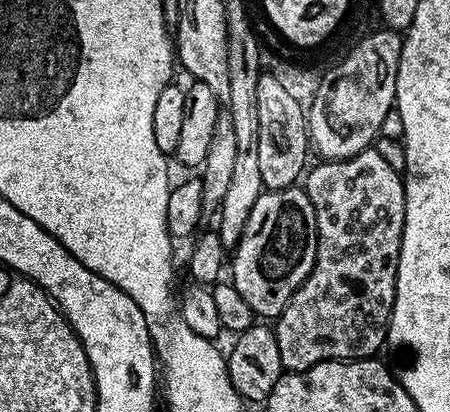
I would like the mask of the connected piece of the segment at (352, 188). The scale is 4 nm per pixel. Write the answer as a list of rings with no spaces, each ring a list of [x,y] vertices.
[[[375,147],[363,149],[358,155],[347,157],[341,161],[321,160],[316,164],[313,164],[307,170],[302,181],[304,194],[308,196],[310,203],[314,203],[316,234],[318,235],[316,262],[310,271],[310,275],[300,284],[298,291],[294,291],[290,303],[286,303],[286,307],[274,321],[276,338],[278,339],[278,355],[282,355],[285,370],[290,373],[301,373],[323,361],[358,361],[375,358],[379,354],[376,352],[385,348],[388,339],[388,324],[392,318],[392,308],[396,298],[396,276],[398,275],[398,263],[400,262],[400,244],[402,243],[402,231],[404,230],[404,208],[406,207],[402,174],[394,171],[394,167],[390,167],[390,163],[386,163],[386,159],[382,159],[382,155],[378,155]]]

